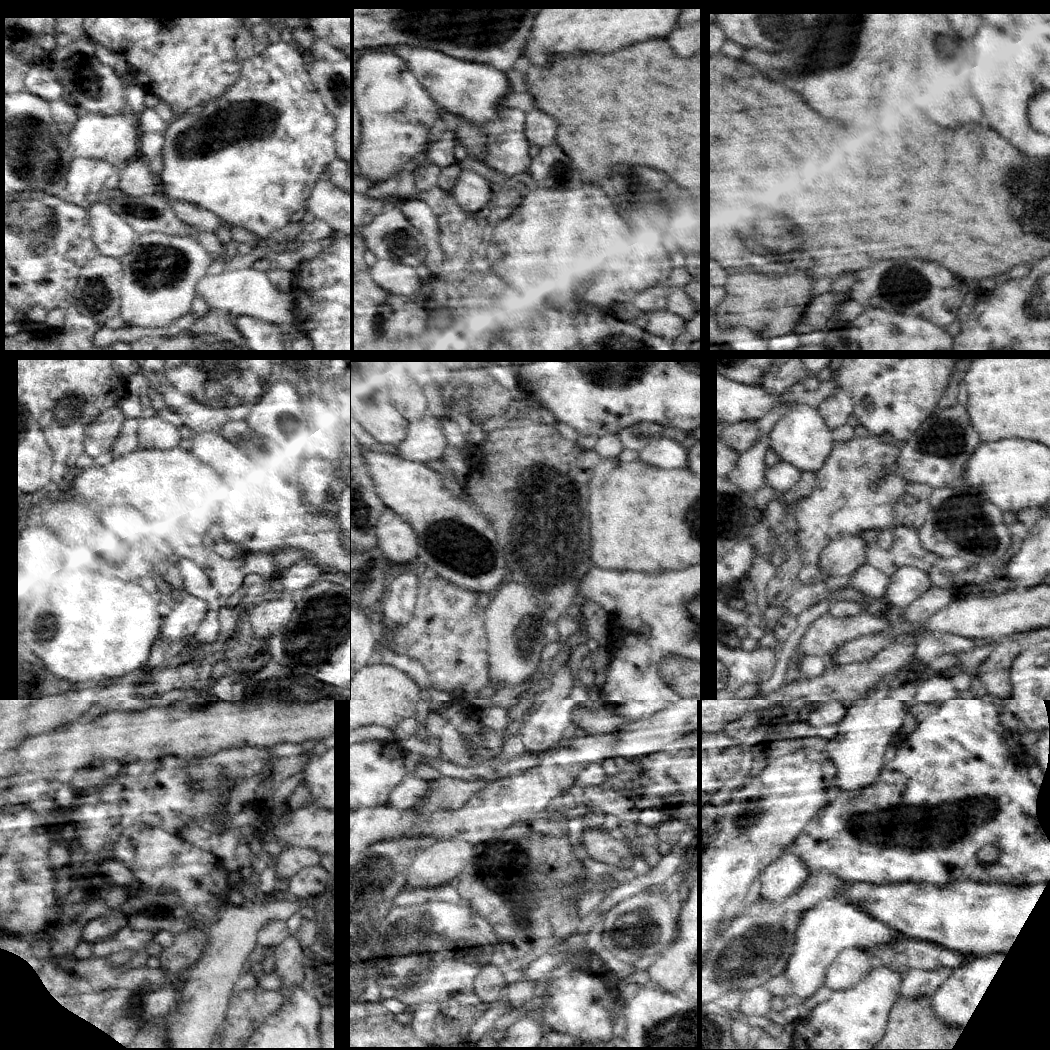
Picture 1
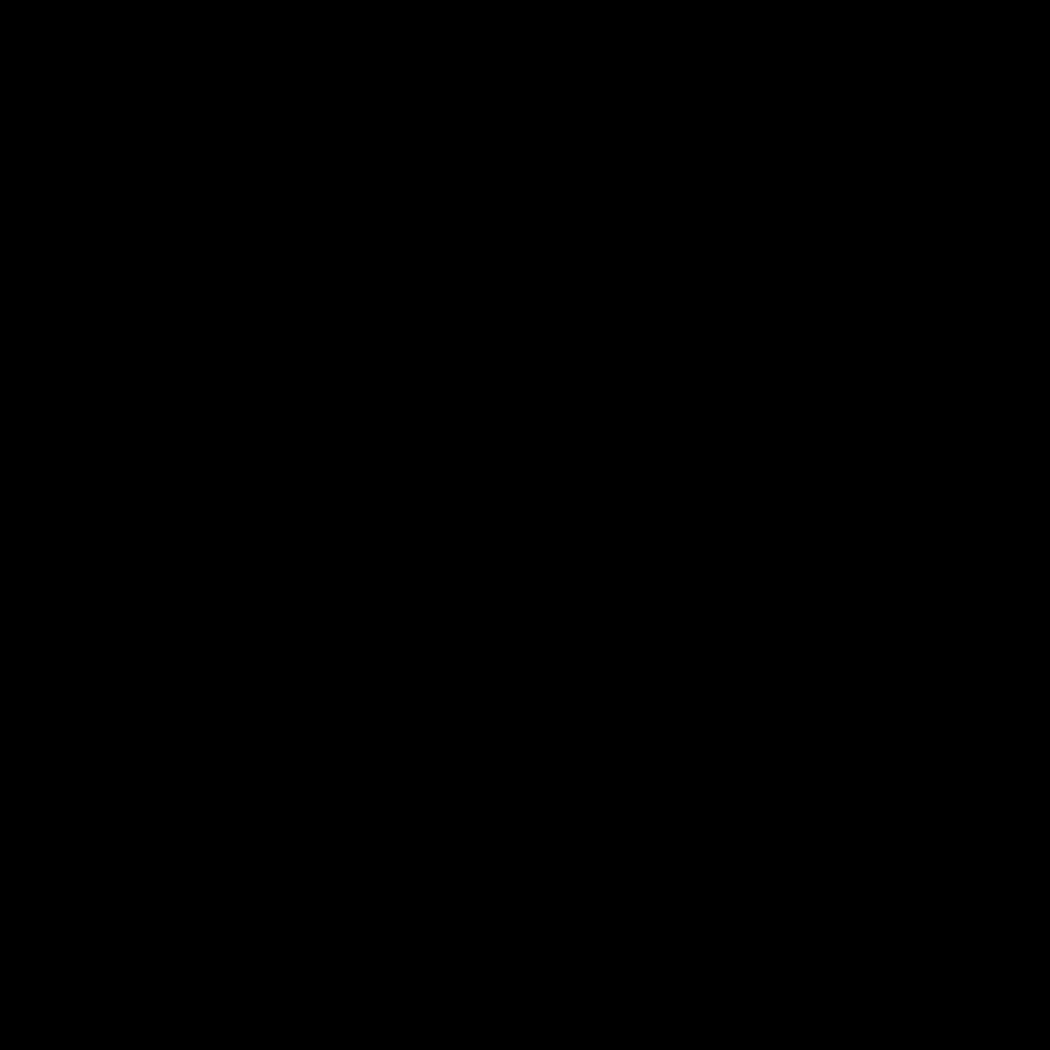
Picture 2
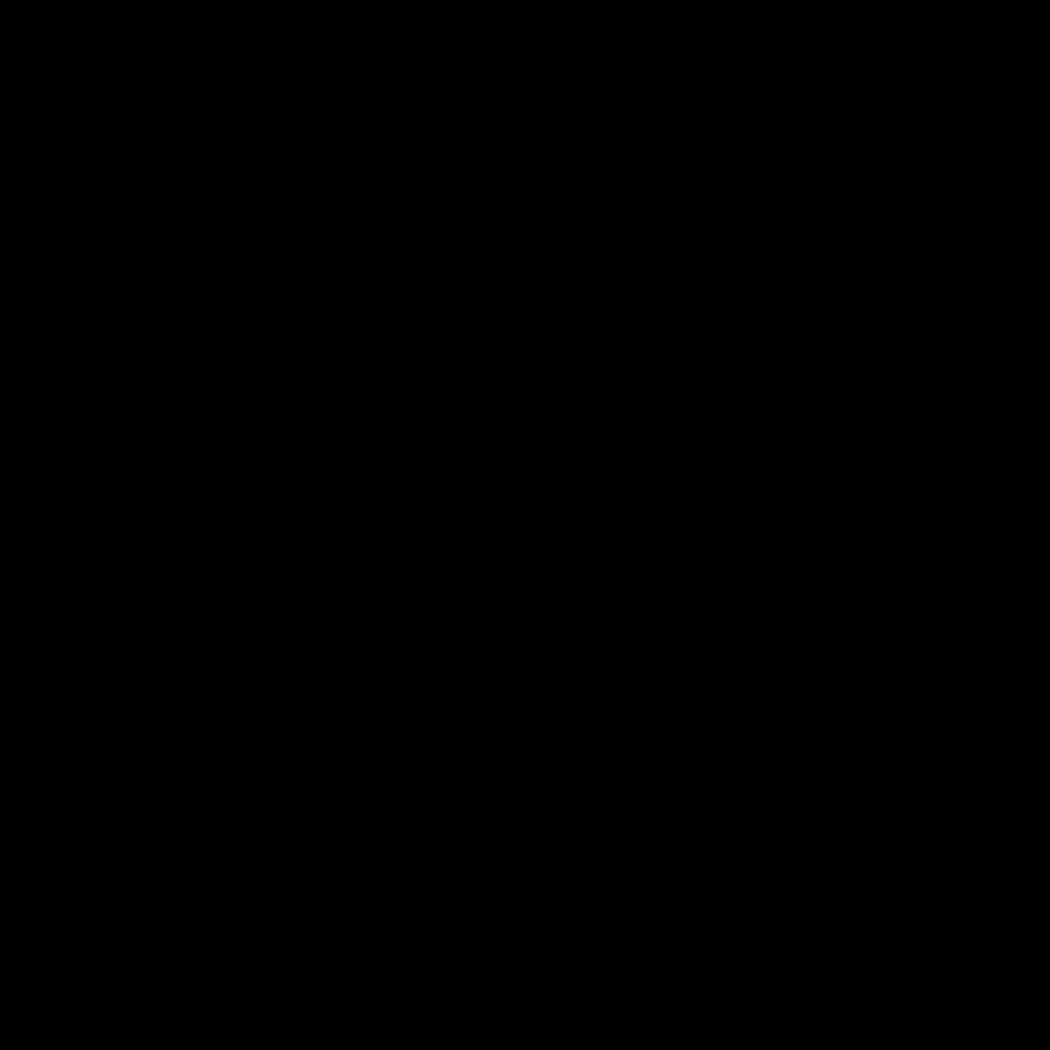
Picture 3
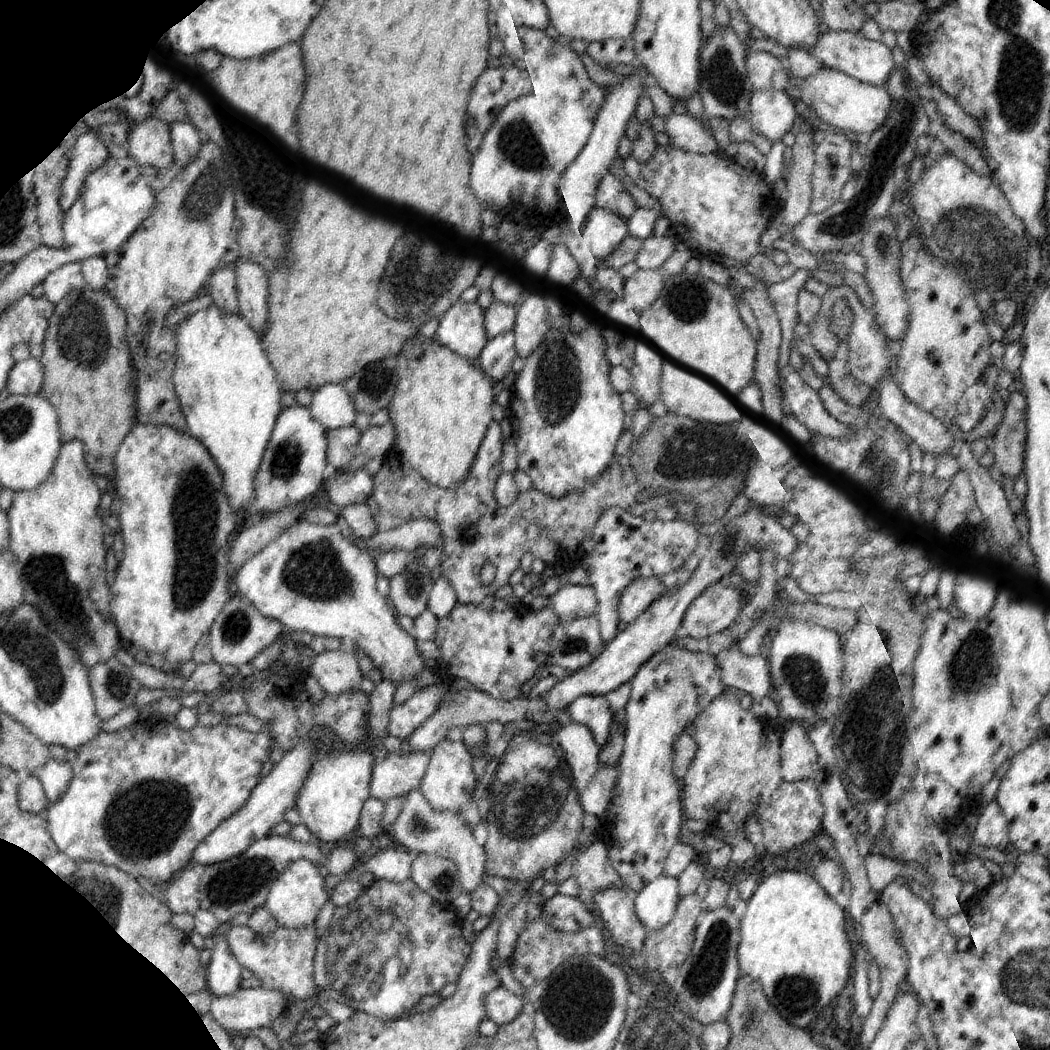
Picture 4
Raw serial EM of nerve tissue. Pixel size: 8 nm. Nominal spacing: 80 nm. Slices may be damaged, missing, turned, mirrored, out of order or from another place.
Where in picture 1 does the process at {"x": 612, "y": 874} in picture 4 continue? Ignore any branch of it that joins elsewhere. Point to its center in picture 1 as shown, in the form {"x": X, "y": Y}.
{"x": 154, "y": 432}

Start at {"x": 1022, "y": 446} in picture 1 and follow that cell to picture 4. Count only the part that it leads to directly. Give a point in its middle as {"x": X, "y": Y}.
{"x": 667, "y": 39}

